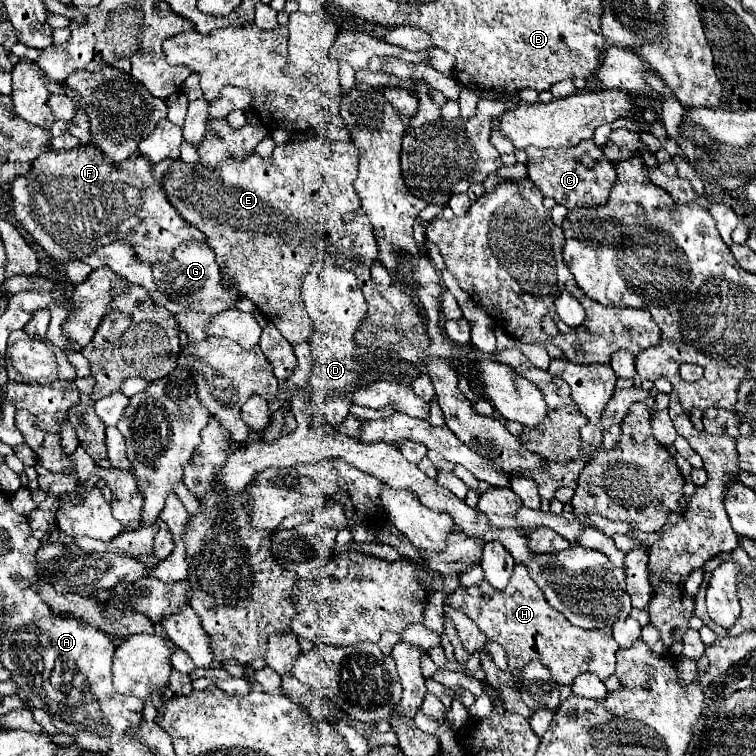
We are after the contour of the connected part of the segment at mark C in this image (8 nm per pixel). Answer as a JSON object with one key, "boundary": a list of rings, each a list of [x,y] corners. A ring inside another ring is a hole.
{"boundary":[[[586,140],[574,148],[574,154],[582,152],[582,160],[576,160],[574,154],[570,156],[568,152],[570,150],[566,148],[526,148],[530,180],[544,196],[552,196],[556,204],[562,204],[568,210],[606,204],[610,188],[616,180],[616,172],[614,166],[606,160],[602,148],[598,148],[592,140]]]}

